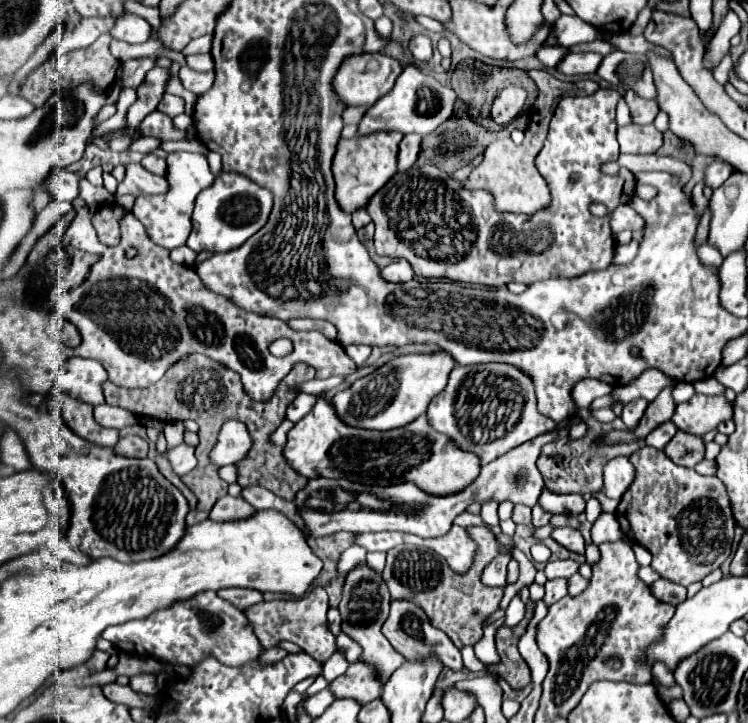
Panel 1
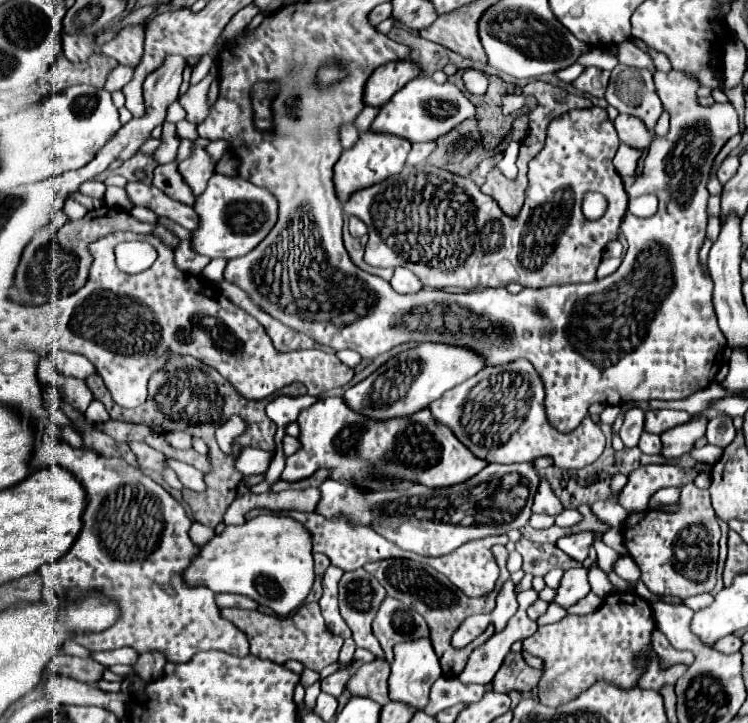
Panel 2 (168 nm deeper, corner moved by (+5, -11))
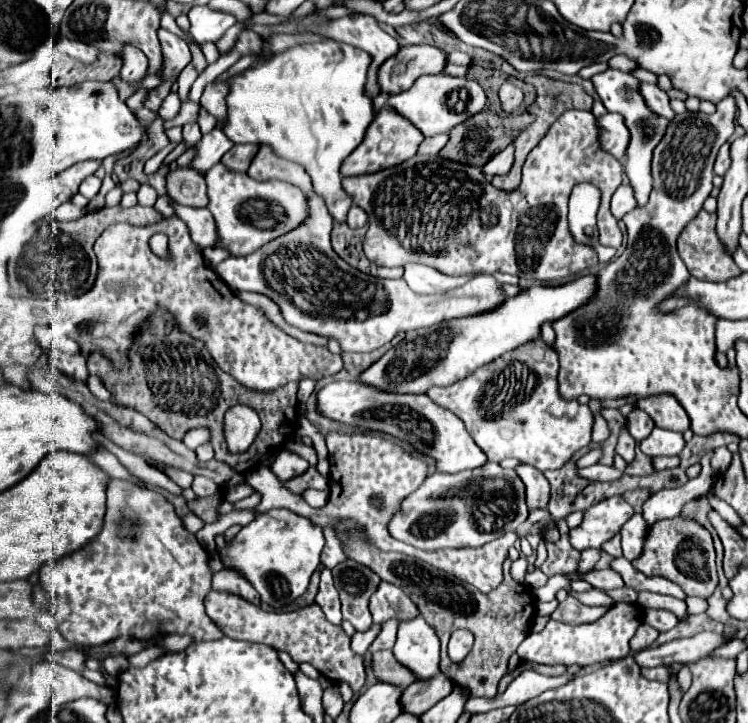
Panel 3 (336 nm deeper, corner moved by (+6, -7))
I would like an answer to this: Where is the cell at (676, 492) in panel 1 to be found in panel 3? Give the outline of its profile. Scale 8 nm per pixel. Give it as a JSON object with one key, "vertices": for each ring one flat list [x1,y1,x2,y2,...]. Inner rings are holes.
{"vertices":[[674,517,674,519,658,521,648,529,644,551,636,561,632,561,632,565,638,571,642,571,644,575,666,577,666,579,678,583,688,595,706,599,714,593,714,589,718,585,714,559,716,559,716,553,714,553,714,545,712,545,712,535,696,521]]}

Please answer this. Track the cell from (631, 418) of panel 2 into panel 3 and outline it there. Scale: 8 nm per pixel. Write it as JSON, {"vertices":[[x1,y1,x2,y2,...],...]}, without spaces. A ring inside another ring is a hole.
{"vertices":[[622,427,616,453,618,453,626,463,632,463,632,461,634,461,634,449,636,449,634,439,630,439,630,435,626,435,626,431,624,431,624,427]]}

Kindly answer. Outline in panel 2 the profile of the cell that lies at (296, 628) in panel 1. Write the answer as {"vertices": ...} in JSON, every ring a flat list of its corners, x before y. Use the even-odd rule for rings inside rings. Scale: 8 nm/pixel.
{"vertices":[[303,603,289,617,275,617,275,615,265,615,261,611,245,611,245,609,221,609,221,615,247,635,251,643,251,655,279,665,285,663,287,659,297,659,307,669,321,671,323,667,337,661,339,649,343,645,343,639,339,639,327,629,319,603]]}

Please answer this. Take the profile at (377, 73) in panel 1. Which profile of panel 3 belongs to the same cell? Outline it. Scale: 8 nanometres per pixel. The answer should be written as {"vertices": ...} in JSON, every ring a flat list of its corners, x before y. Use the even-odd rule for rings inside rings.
{"vertices":[[432,45,402,47,380,67,380,87,384,93,402,93,414,85,420,75,436,75,446,67,448,55]]}

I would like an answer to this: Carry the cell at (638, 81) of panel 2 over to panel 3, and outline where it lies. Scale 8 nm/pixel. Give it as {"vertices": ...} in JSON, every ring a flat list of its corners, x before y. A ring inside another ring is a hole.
{"vertices":[[642,83,642,95,648,103,648,107,656,113,656,115,662,115,666,119,674,119,674,111,670,107,670,99,668,95,658,87,658,85,650,85,650,83]]}

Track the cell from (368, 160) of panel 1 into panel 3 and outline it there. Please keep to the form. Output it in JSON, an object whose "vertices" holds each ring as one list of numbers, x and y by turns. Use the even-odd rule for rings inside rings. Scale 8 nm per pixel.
{"vertices":[[384,105,378,111,378,119,374,119,374,123,370,123,370,131,366,131,366,139,342,163,342,175,348,177,348,175,372,173,372,171,380,171,380,169,388,169,388,167,400,165,406,159,416,155,418,145,422,141,424,141,424,135,406,117,402,117,390,105]]}

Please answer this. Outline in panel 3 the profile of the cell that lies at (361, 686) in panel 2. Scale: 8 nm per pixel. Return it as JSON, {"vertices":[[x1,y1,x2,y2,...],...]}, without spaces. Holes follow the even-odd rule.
{"vertices":[[376,651,372,655,372,671,380,681,398,683,400,687,408,687,416,681,416,675,408,667,402,667,392,651]]}

